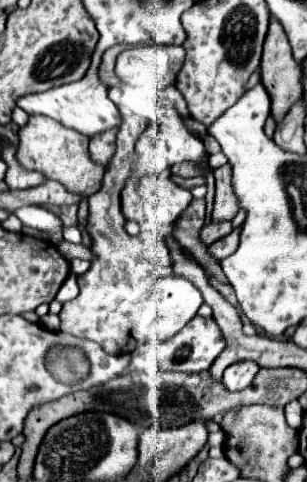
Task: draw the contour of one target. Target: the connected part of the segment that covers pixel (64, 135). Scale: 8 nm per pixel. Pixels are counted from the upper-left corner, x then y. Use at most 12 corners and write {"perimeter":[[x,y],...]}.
{"perimeter":[[52,118],[20,128],[18,160],[92,196],[106,168],[90,138]]}

